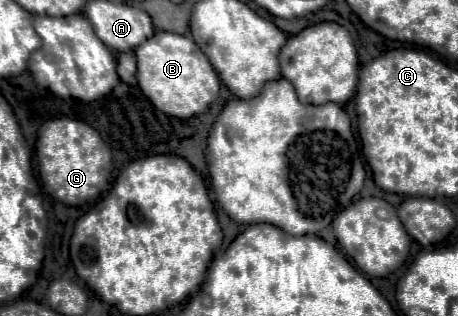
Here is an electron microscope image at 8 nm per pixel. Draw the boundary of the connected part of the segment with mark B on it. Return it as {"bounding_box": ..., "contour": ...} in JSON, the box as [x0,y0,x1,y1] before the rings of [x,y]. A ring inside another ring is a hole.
{"bounding_box":[134,31,220,119],"contour":[[[156,31],[154,37],[134,49],[134,55],[138,63],[138,87],[158,111],[170,117],[190,119],[194,115],[206,113],[216,101],[220,91],[220,79],[214,73],[208,57],[198,49],[198,45],[194,45],[192,37]]]}

